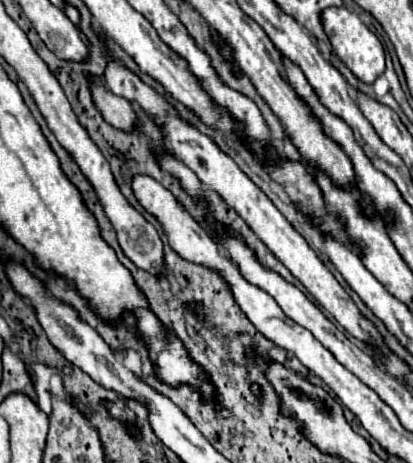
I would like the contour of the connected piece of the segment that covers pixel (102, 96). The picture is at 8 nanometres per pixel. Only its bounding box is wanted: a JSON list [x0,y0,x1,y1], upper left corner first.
[90,76,136,130]

